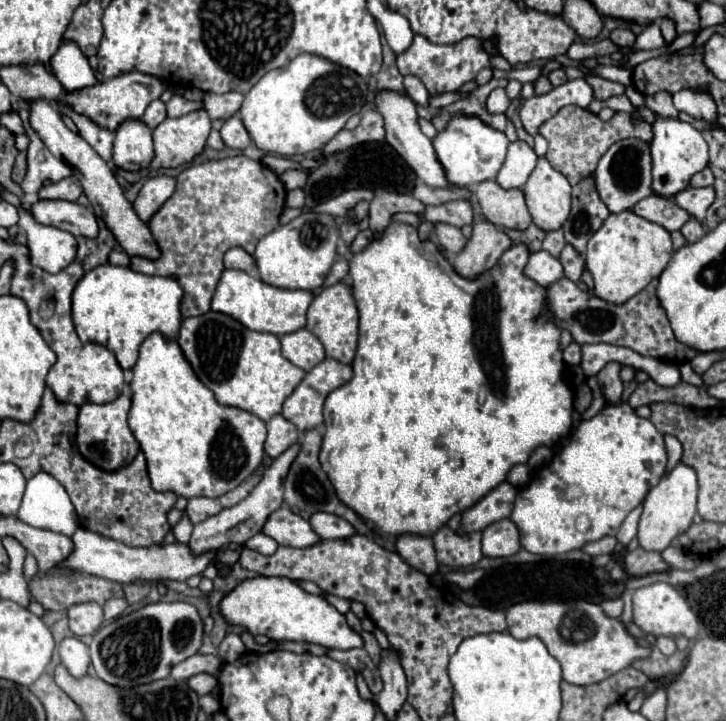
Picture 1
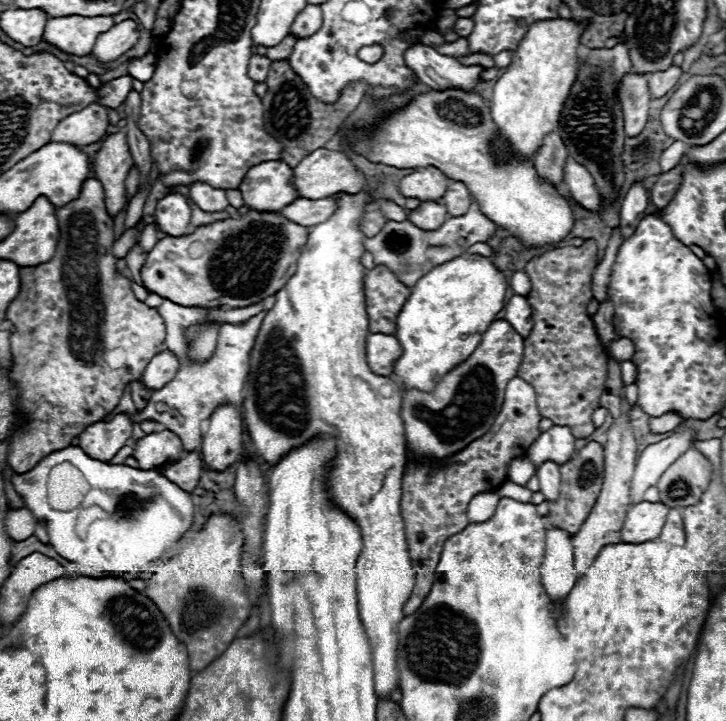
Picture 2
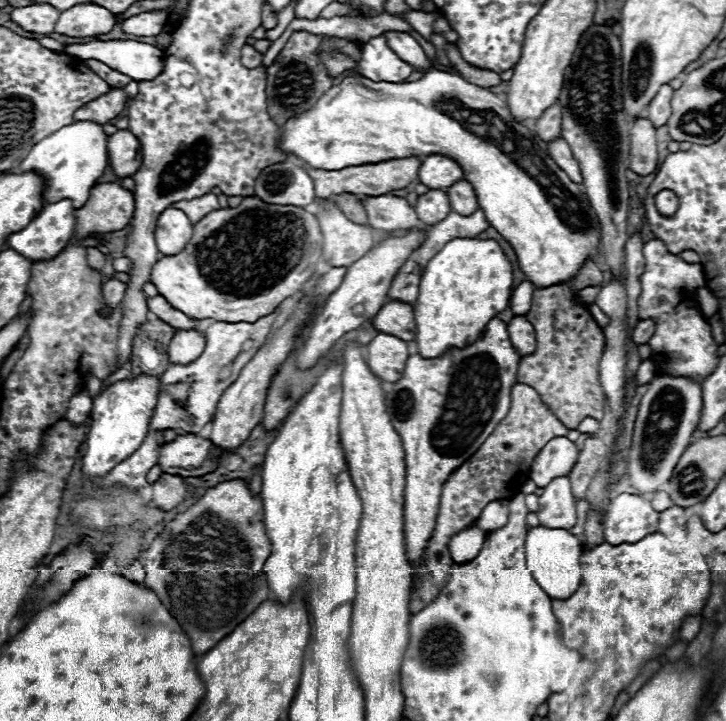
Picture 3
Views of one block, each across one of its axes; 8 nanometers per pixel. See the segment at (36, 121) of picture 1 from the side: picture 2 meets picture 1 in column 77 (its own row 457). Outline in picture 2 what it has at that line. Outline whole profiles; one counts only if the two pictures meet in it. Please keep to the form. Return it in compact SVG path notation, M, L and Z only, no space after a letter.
M160 430L146 434L134 444L134 458L142 470L160 468L168 460L176 460L184 454L182 442L170 430Z

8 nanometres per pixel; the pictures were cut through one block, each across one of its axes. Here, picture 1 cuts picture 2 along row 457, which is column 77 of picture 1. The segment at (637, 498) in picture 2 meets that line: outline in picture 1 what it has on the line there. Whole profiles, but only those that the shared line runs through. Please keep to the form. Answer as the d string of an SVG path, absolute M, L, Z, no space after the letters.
M64 638L58 646L62 664L68 668L68 672L74 678L82 678L88 674L90 658L88 658L88 648L78 640L78 638Z

